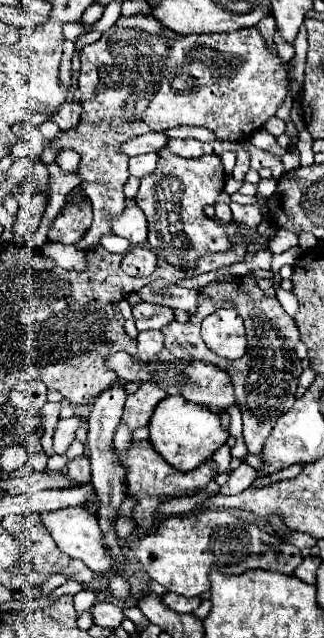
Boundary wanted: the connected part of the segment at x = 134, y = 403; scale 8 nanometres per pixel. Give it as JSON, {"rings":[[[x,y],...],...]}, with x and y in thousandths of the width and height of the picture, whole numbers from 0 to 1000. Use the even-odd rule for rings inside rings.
{"rings":[[[472,597],[435,600],[429,613],[392,619],[386,644],[380,644],[380,663],[386,663],[386,669],[398,676],[454,669],[466,654],[472,654],[472,644],[485,638],[485,632],[497,625],[509,625],[509,622],[515,622],[515,616],[491,603],[472,603]]]}

